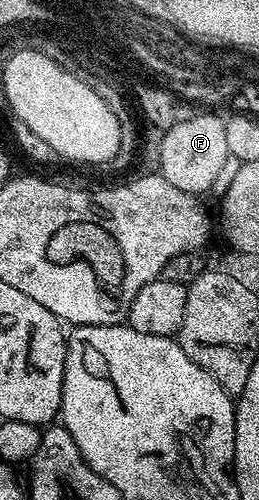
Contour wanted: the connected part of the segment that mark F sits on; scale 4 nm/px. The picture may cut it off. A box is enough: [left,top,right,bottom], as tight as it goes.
[159,114,231,196]

